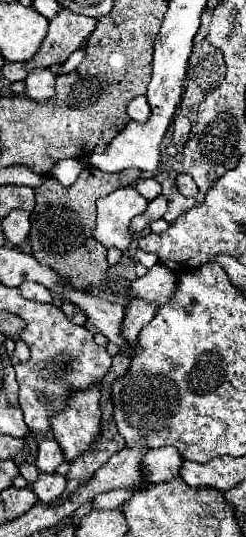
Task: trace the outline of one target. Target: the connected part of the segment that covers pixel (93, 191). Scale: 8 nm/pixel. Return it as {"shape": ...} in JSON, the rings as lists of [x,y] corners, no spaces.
{"shape":[[[83,168],[73,186],[61,186],[55,178],[43,176],[43,184],[35,188],[37,204],[31,212],[31,254],[33,258],[55,270],[67,284],[75,290],[87,292],[99,286],[107,276],[107,248],[95,240],[95,202],[101,196],[111,194],[117,188],[131,186],[141,176],[139,170],[123,170],[117,174],[107,174],[99,168]]]}

